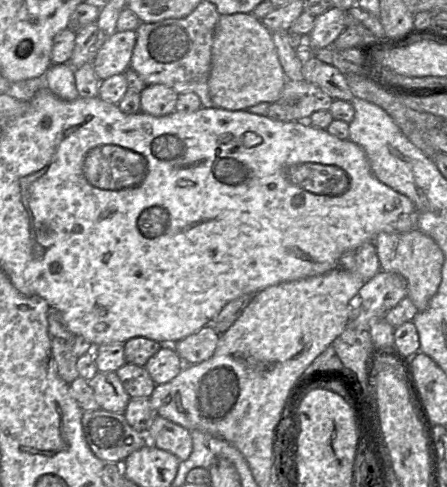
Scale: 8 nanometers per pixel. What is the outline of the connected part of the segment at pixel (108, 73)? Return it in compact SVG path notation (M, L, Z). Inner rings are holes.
M116 31L92 56L91 63L100 81L124 73L130 66L136 31Z

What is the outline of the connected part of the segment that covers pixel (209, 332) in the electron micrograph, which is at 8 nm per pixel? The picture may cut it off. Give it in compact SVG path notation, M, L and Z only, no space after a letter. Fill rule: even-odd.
M205 326L172 346L184 364L198 364L213 356L219 336L212 326Z

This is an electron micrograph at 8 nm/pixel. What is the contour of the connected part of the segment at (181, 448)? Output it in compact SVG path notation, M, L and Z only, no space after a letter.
M161 416L154 417L146 437L151 444L171 452L180 461L187 460L193 450L191 431Z

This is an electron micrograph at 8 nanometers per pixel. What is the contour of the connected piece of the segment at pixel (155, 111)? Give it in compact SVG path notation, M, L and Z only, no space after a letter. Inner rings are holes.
M148 85L140 92L141 111L155 117L171 114L176 110L178 95L166 85Z

